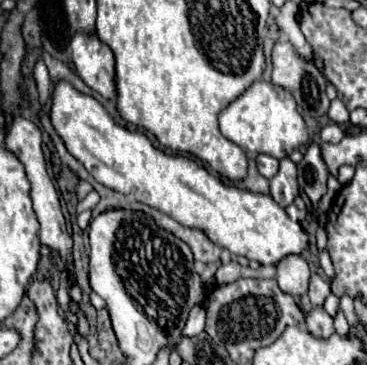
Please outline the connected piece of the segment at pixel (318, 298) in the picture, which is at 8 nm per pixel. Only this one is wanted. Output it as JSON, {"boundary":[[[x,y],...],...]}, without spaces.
{"boundary":[[[312,273],[312,277],[310,277],[310,287],[308,287],[310,303],[312,303],[312,305],[322,305],[328,293],[330,293],[330,283],[328,283],[326,279],[322,279],[318,273]]]}

